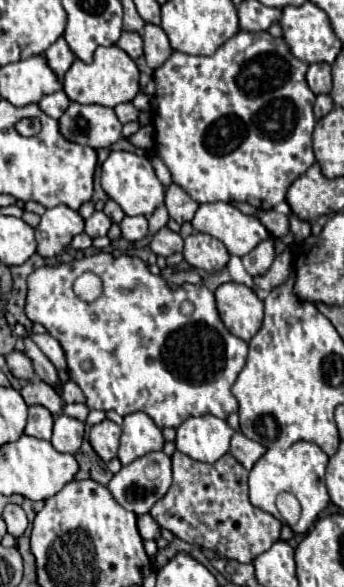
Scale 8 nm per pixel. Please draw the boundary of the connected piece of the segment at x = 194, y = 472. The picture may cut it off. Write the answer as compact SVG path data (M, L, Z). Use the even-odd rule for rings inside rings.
M176 450L172 454L172 464L172 486L150 510L162 528L174 532L188 544L214 550L218 556L238 560L242 564L254 562L258 554L266 552L280 538L282 524L268 512L250 504L248 470L232 454L224 454L214 464L206 464Z

